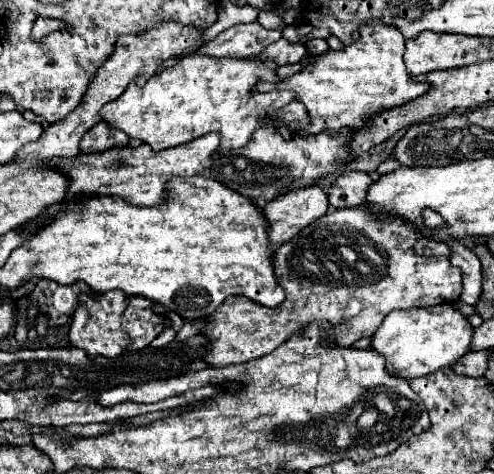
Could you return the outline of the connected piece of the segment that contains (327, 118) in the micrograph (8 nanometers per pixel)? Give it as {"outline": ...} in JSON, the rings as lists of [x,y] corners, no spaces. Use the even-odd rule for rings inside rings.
{"outline":[[[369,23],[359,27],[359,41],[345,45],[341,51],[331,51],[321,53],[319,57],[313,57],[311,63],[303,65],[299,73],[291,75],[285,79],[287,89],[297,93],[297,101],[305,105],[305,111],[309,113],[309,125],[305,127],[305,133],[321,133],[321,131],[339,131],[341,127],[363,127],[365,119],[381,113],[385,109],[403,105],[413,101],[419,95],[425,95],[429,91],[427,83],[415,83],[413,77],[407,73],[405,63],[403,63],[403,53],[405,53],[405,39],[401,37],[399,29],[383,23]]]}

